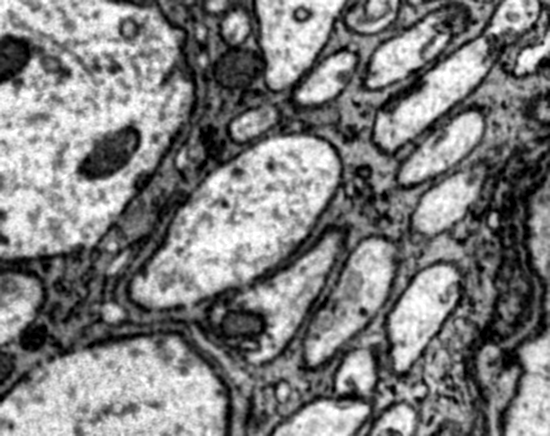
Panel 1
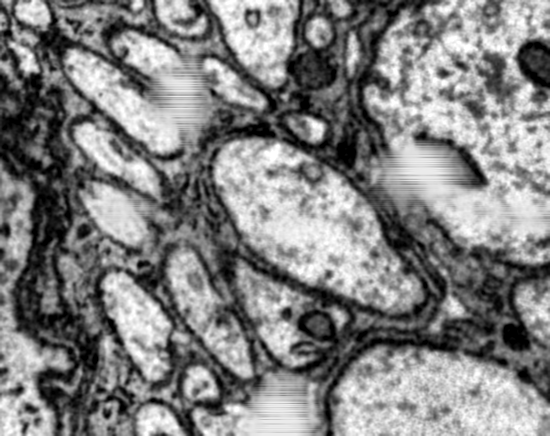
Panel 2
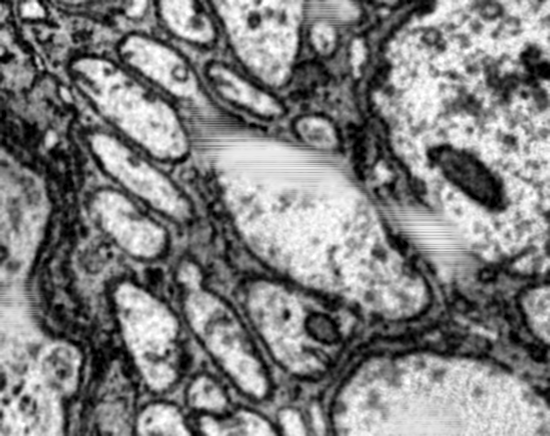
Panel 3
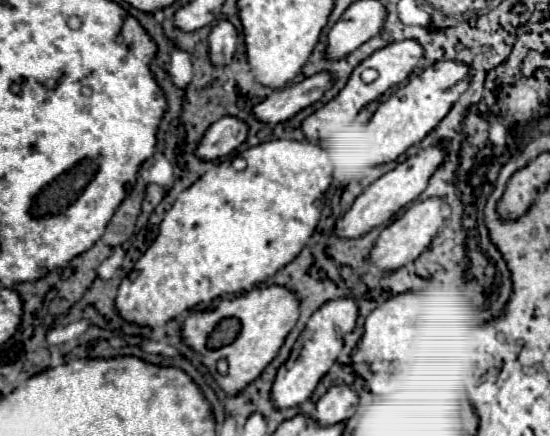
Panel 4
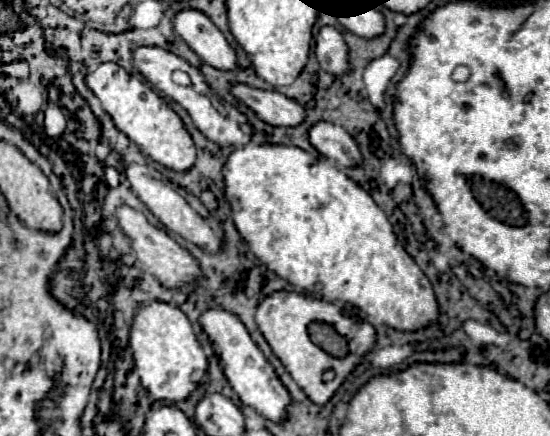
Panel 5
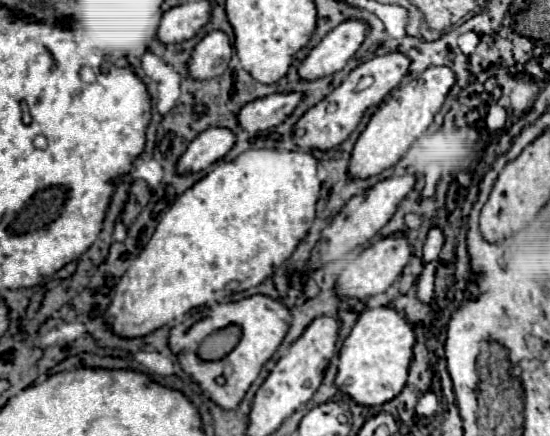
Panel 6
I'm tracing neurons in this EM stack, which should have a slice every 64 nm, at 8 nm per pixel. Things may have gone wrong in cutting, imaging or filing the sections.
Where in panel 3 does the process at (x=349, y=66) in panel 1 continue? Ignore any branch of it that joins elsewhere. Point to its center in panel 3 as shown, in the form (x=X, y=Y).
(x=233, y=88)

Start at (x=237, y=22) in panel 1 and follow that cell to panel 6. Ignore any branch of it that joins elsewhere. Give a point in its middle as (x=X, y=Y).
(x=211, y=56)

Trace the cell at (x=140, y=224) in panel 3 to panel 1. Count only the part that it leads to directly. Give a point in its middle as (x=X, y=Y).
(x=446, y=203)

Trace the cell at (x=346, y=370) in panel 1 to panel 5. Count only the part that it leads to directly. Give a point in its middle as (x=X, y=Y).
(x=217, y=416)

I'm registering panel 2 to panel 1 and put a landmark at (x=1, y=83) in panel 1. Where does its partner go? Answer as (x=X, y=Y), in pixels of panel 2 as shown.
(x=548, y=83)

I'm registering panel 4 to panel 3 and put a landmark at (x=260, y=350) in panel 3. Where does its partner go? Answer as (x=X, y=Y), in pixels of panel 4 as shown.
(x=289, y=350)

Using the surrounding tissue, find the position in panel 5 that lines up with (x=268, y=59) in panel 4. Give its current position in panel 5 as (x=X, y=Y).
(x=281, y=59)

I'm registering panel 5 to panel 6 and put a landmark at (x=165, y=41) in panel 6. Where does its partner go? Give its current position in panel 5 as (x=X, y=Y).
(x=384, y=41)

